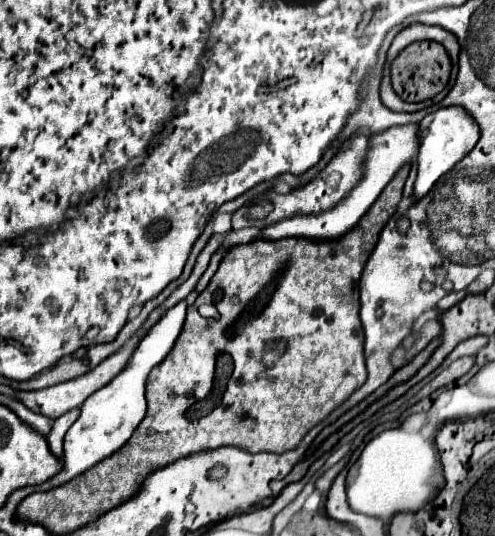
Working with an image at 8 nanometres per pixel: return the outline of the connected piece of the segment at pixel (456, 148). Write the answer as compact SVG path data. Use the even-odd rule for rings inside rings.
M441 107L433 113L429 113L421 121L421 145L419 145L419 173L415 181L413 197L421 199L429 193L429 189L435 185L435 181L445 175L449 169L455 167L479 141L479 125L475 125L475 119L463 109L463 107Z

